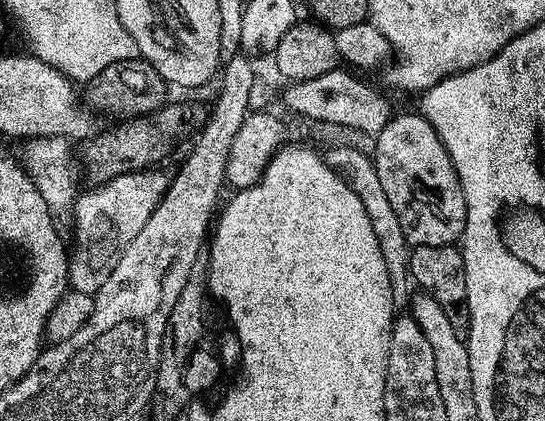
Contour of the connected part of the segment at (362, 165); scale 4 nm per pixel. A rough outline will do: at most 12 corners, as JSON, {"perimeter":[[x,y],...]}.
{"perimeter":[[355,148],[325,159],[373,222],[392,285],[408,283],[412,249],[374,159]]}

